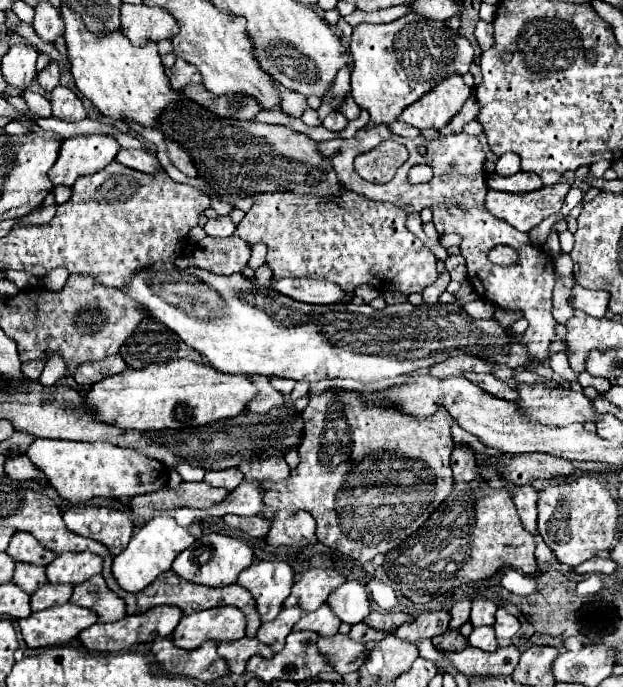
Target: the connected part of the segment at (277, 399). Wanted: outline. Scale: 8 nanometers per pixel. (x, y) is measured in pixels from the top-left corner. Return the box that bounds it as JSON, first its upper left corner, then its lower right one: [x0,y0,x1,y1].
[247,375,285,414]

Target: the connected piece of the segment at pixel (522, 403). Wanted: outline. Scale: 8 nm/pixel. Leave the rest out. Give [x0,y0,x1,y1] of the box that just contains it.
[495,368,601,426]

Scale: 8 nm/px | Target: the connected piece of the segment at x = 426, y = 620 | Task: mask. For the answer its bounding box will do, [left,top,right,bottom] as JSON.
[395,612,449,644]

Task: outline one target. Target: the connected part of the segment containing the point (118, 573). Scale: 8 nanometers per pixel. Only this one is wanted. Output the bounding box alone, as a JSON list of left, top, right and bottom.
[111,516,195,592]

